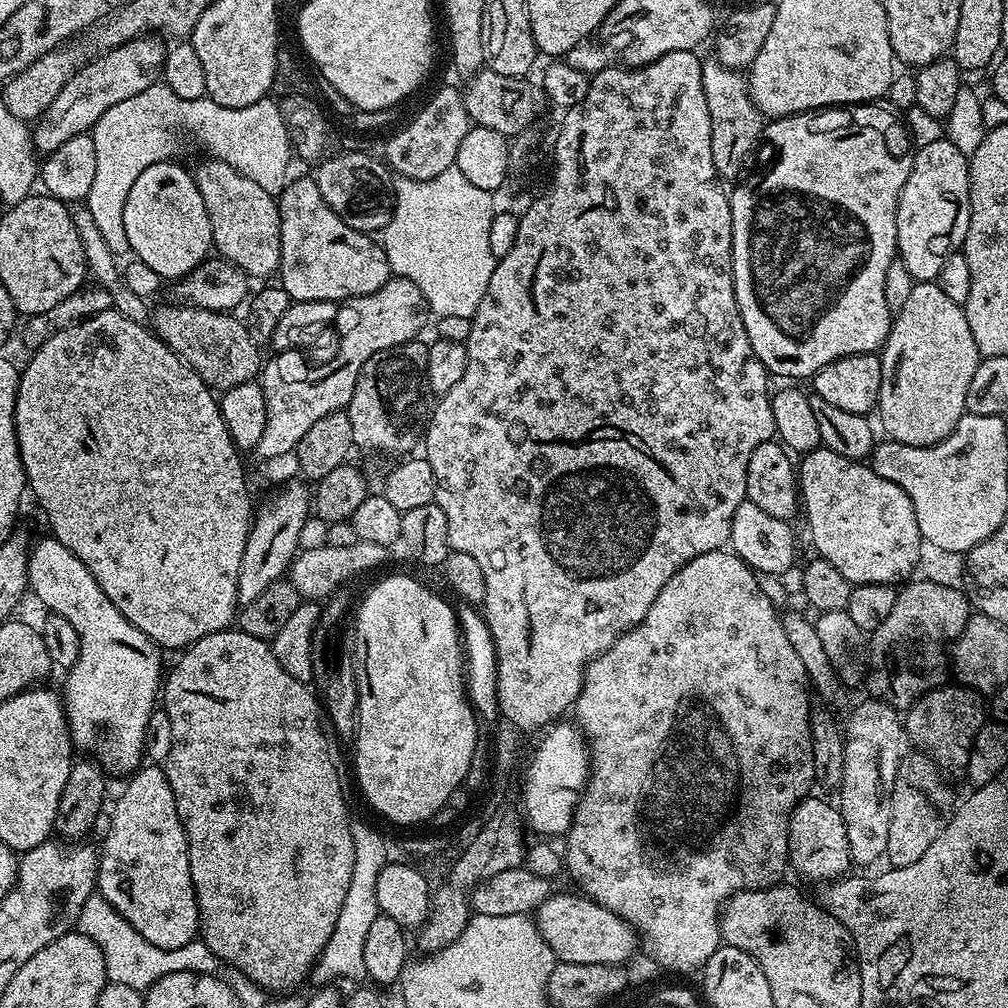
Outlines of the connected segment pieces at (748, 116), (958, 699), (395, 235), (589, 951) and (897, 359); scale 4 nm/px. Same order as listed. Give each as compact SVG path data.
M715 58L705 59L702 63L702 86L706 90L706 106L710 110L710 154L714 154L714 170L721 181L735 181L745 171L744 163L747 162L748 155L751 152L753 155L761 143L766 117L758 111L752 95L748 93L747 79L737 69L730 68Z
M948 682L945 683L943 686L938 688L932 688L930 691L927 692L925 696L921 696L919 700L915 700L912 703L911 708L907 709L906 715L903 717L902 720L904 730L907 736L907 739L910 741L913 740L913 745L919 746L927 755L931 756L933 760L936 761L937 765L945 766L944 764L949 764L950 767L959 769L961 766L967 764L968 762L968 755L970 754L970 750L972 749L972 743L974 742L974 738L979 734L981 728L984 727L986 723L986 700L981 693L975 692L973 688L965 688L961 686L959 683L956 682Z
M455 166L432 179L400 176L396 180L396 202L382 233L389 269L418 286L435 317L471 319L486 294L498 259L490 247L490 222L496 213L493 195L467 181Z
M583 894L575 895L548 896L534 912L536 929L556 955L557 961L566 964L623 965L623 960L630 959L632 951L637 951L636 933L625 920L618 918L610 910L598 906Z
M916 282L910 298L895 313L879 358L882 390L878 413L885 433L919 448L945 440L966 414L970 378L982 359L963 307L946 298L939 283Z

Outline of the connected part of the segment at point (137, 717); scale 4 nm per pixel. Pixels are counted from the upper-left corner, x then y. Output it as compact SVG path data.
M45 536L45 540L40 540L37 544L35 541L28 549L28 588L45 604L48 612L62 614L62 618L74 622L74 630L78 630L78 662L67 669L68 681L62 687L68 734L73 745L79 751L81 748L84 751L82 753L91 757L105 773L112 775L113 772L124 778L141 767L146 756L147 723L150 722L152 712L158 708L158 697L162 692L162 652L149 636L142 634L138 626L134 626L120 613L118 606L114 606L110 598L106 598L94 574L90 574L88 567L73 552L66 550L66 546L62 546L62 542L58 542L55 536Z

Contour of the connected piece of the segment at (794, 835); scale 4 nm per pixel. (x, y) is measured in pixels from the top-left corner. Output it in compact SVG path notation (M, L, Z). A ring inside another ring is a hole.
M812 799L801 800L792 811L788 823L788 864L800 876L831 882L841 879L854 864L846 838L846 822L835 803Z

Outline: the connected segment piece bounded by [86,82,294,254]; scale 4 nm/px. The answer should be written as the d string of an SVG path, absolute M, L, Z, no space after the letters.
M154 83L140 94L118 102L118 106L110 106L110 110L90 128L96 169L86 205L113 254L116 254L116 200L126 200L130 186L134 186L134 178L138 178L146 166L154 166L173 155L176 132L172 128L193 136L208 151L205 153L209 157L225 160L238 170L238 174L250 178L250 182L258 182L262 190L279 193L281 181L289 175L288 159L293 159L294 153L280 105L275 99L265 98L245 108L227 108L207 98L187 100L174 94L170 86Z

